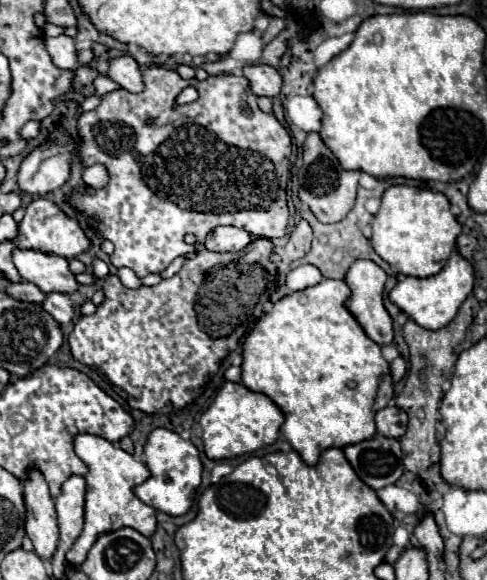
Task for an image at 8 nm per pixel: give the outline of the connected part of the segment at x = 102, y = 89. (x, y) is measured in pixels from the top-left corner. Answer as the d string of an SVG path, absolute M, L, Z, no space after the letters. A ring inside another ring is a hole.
M96 77L96 79L94 79L94 87L96 87L96 95L102 97L102 95L106 95L106 93L110 93L110 91L116 91L120 85L118 85L116 81L108 79L108 77Z

